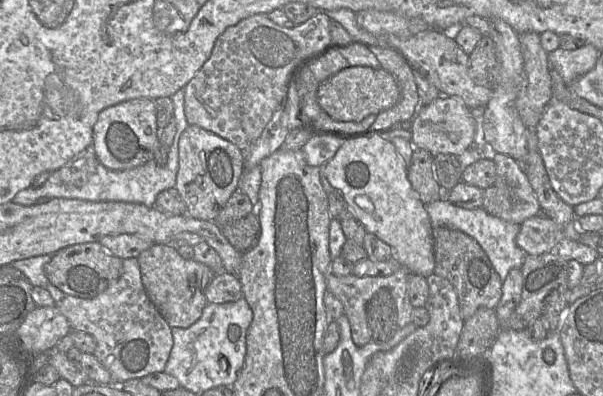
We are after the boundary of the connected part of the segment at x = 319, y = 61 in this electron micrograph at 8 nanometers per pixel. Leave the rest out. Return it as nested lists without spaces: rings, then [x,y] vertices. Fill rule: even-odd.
[[[352,42],[347,46],[339,46],[328,50],[326,53],[311,58],[301,64],[294,72],[287,91],[287,98],[282,108],[286,114],[286,126],[291,130],[298,130],[303,128],[313,129],[334,129],[346,133],[361,134],[362,129],[370,128],[376,119],[376,114],[371,114],[359,122],[343,122],[332,119],[318,104],[317,102],[317,89],[319,85],[327,78],[338,73],[347,67],[362,66],[370,67],[373,69],[381,68],[375,54],[372,53],[369,46],[360,42]]]

